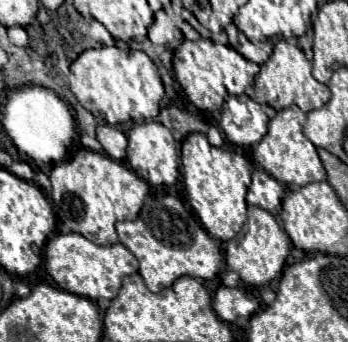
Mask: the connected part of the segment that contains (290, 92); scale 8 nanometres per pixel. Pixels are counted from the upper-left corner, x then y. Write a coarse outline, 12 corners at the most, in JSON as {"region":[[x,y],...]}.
{"region":[[285,40],[255,78],[259,104],[303,112],[327,104],[301,48]]}

